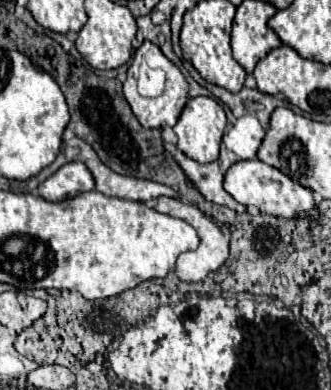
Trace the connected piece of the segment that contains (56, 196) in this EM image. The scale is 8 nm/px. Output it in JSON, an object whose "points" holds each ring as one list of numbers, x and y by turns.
{"points":[[69,162,61,166,51,178,39,184,37,192,49,202,59,202,69,196,79,196,83,192,95,190,95,180,91,170,83,162]]}

